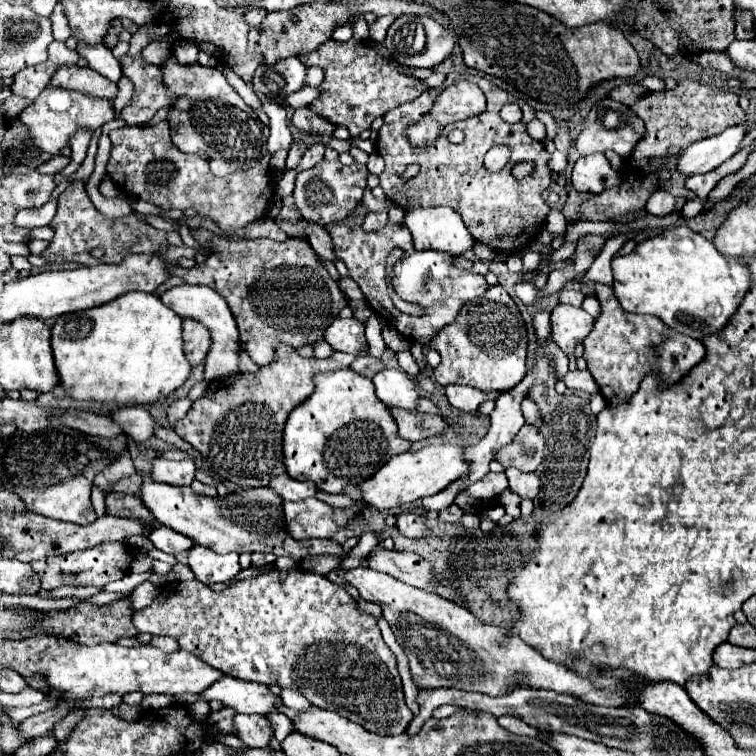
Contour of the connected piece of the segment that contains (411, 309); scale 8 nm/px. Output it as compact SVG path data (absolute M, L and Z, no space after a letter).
M395 291L390 292L390 297L392 299L393 304L398 310L402 313L410 314L412 316L421 316L423 314L423 308L413 304L403 301Z

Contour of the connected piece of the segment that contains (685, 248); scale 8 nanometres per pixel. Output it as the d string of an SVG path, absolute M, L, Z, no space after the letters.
M685 226L643 240L641 244L637 244L637 248L631 254L615 256L611 268L613 268L615 296L627 312L657 316L669 328L697 340L701 340L707 334L719 332L727 324L727 320L739 308L751 282L749 268L743 264L743 260L719 254L705 236L691 232Z

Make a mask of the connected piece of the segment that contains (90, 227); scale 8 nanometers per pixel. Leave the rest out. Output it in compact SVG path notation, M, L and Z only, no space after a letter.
M73 180L59 196L57 214L53 216L49 226L55 230L55 236L49 240L49 246L41 254L49 264L121 264L123 258L129 254L161 254L161 248L167 244L167 234L149 226L143 214L133 212L115 222L105 220L89 200L83 180Z

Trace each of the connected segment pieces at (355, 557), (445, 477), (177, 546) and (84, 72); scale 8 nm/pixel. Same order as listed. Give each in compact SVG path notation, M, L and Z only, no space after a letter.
M367 532L361 536L358 544L351 550L351 554L341 562L341 566L345 570L351 570L351 568L357 568L359 564L363 564L364 558L369 552L380 543L378 535L374 532Z
M431 444L417 452L405 452L399 456L393 456L371 480L365 480L359 484L359 490L363 494L363 502L371 508L383 512L397 508L401 504L415 502L419 498L431 496L435 492L441 492L451 482L455 482L461 476L467 476L469 464L463 460L463 448L457 444Z
M167 526L155 528L155 530L149 534L149 540L153 542L153 546L155 546L157 550L163 550L163 552L173 554L173 556L177 556L177 554L181 554L181 552L185 552L185 550L189 550L189 548L193 546L193 542L191 542L187 536L175 532L175 530L167 528Z
M63 66L55 72L51 86L77 90L77 92L83 92L85 96L91 96L91 98L107 98L107 100L117 98L117 84L99 76L91 68Z

